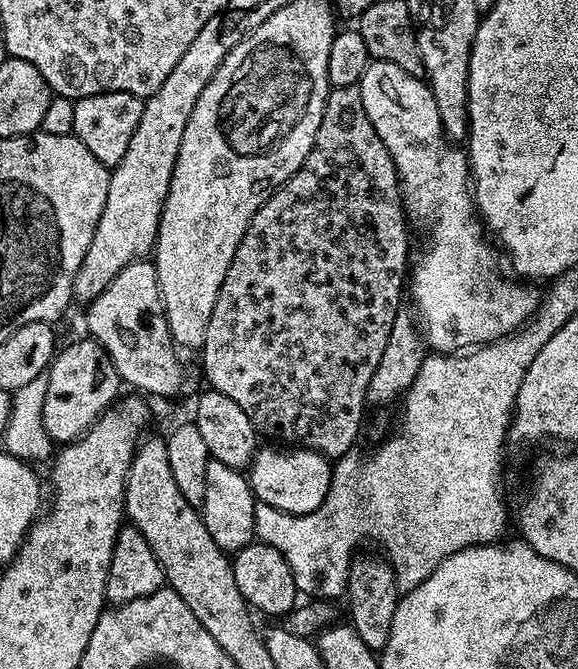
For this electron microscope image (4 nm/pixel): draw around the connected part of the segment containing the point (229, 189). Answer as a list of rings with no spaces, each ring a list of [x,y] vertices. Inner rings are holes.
[[[282,44],[280,48],[286,54],[288,58],[286,63],[292,67],[293,72],[288,75],[288,80],[282,80],[282,88],[274,88],[274,114],[266,114],[268,120],[262,132],[292,134],[292,140],[272,140],[272,144],[262,150],[260,162],[240,160],[232,156],[224,140],[220,141],[222,136],[218,136],[218,132],[213,129],[216,125],[219,99],[216,94],[210,92],[204,92],[203,99],[196,108],[196,114],[192,116],[192,123],[188,123],[187,132],[182,134],[182,144],[172,170],[176,178],[169,182],[168,196],[164,199],[164,212],[160,215],[160,232],[156,235],[154,249],[160,297],[164,299],[164,313],[168,319],[168,328],[172,331],[172,339],[177,345],[203,345],[206,326],[210,326],[210,314],[214,314],[214,302],[226,278],[226,270],[230,270],[230,262],[254,214],[272,197],[276,189],[282,187],[303,166],[304,159],[312,153],[316,143],[316,131],[322,122],[322,114],[330,91],[328,62],[312,62],[312,70],[310,70],[306,66],[306,60],[297,60],[294,44]]]

